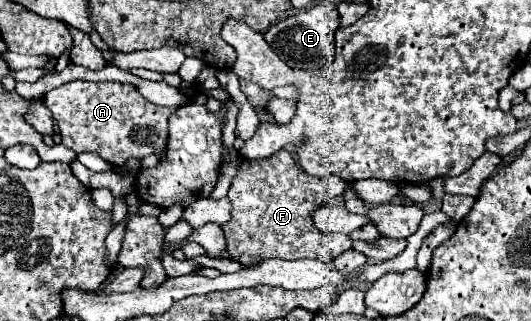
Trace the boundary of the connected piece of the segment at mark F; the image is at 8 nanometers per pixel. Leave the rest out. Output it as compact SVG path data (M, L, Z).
M280 149L268 159L244 159L240 173L234 177L228 197L232 201L232 221L224 225L224 237L232 259L244 267L256 265L264 259L320 259L332 263L340 253L352 247L348 235L328 235L312 225L310 213L318 205L330 203L336 191L344 191L340 177L330 177L328 187L324 179L312 177L300 169L286 149Z

